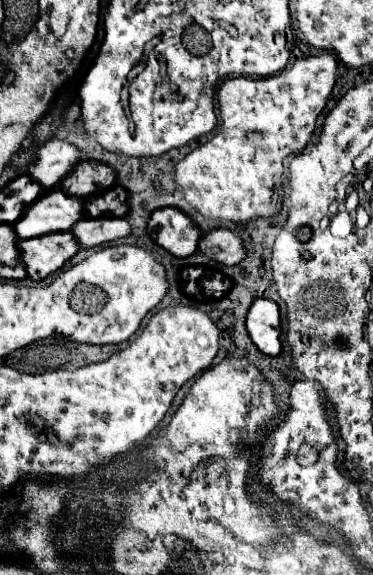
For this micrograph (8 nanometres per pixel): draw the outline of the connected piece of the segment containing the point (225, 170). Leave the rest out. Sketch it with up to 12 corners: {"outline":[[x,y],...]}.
{"outline":[[334,52],[218,88],[216,134],[176,164],[204,218],[278,212],[310,140]]}

